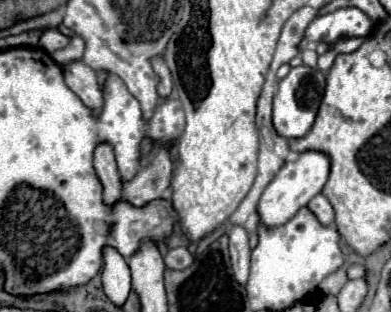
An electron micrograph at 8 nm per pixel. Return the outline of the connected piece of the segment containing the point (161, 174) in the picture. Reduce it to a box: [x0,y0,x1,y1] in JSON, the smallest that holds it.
[123,147,173,207]

